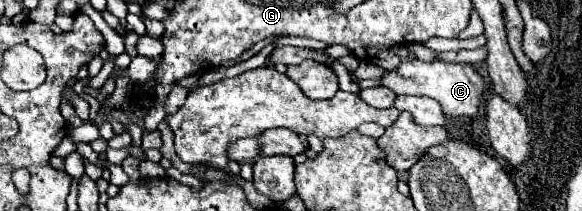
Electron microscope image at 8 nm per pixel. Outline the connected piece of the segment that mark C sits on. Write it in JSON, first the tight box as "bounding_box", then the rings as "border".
{"bounding_box":[382,60,486,118],"border":[[[404,60],[398,70],[386,72],[382,76],[384,86],[388,86],[396,94],[408,96],[428,96],[440,102],[446,116],[468,116],[476,118],[482,102],[482,94],[486,88],[484,78],[470,66],[462,62],[420,62],[420,60]]]}

